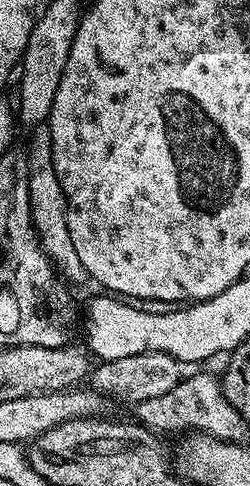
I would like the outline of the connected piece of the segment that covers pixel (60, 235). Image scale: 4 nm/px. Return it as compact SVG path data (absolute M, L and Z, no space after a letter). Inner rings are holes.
M35 126L30 129L30 132L31 141L25 144L25 151L29 162L31 221L35 227L35 233L39 235L39 243L43 245L43 251L47 253L47 257L51 259L59 275L72 285L79 284L82 280L88 279L88 274L85 266L81 266L81 258L77 258L77 250L73 250L73 238L69 238L65 194L61 190L61 182L57 182L57 174L53 170L51 129L46 126Z

